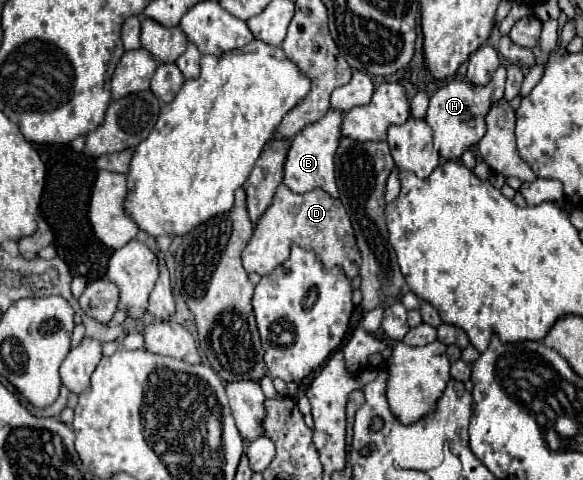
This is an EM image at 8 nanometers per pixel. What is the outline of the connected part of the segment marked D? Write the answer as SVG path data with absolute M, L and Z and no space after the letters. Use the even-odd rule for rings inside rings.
M280 185L276 189L272 205L266 209L262 219L258 221L250 243L242 251L244 269L248 273L268 275L290 257L292 245L312 251L324 269L342 267L348 279L354 279L358 275L362 255L356 245L352 223L340 199L330 197L324 189L314 189L304 195L298 195L286 189L286 185Z

